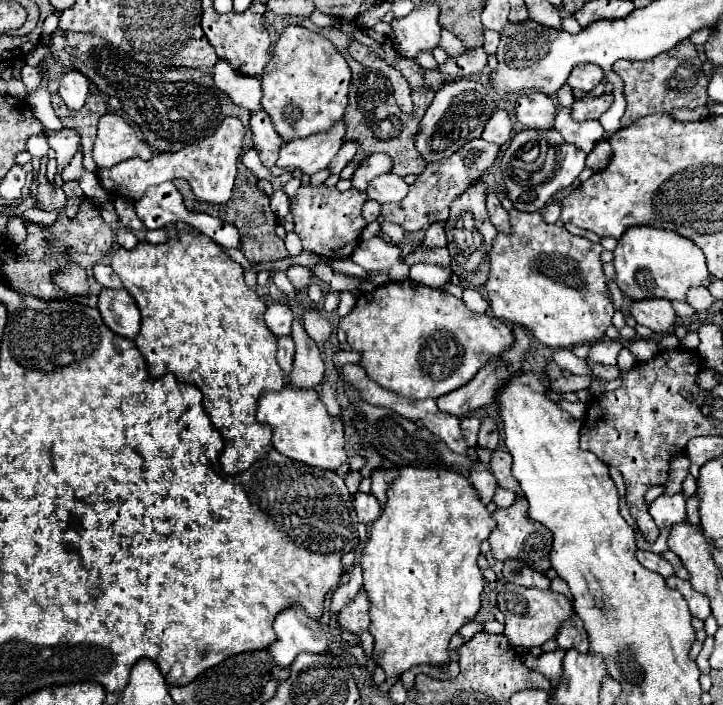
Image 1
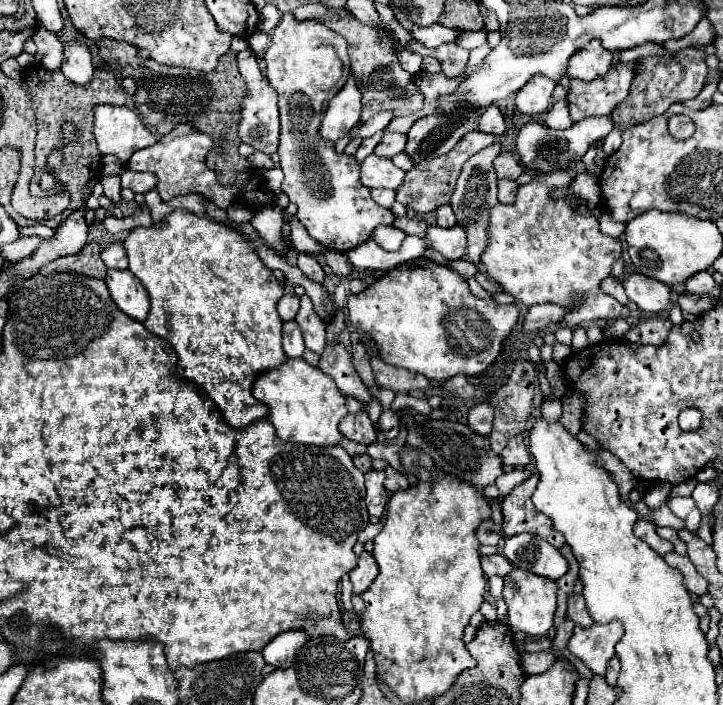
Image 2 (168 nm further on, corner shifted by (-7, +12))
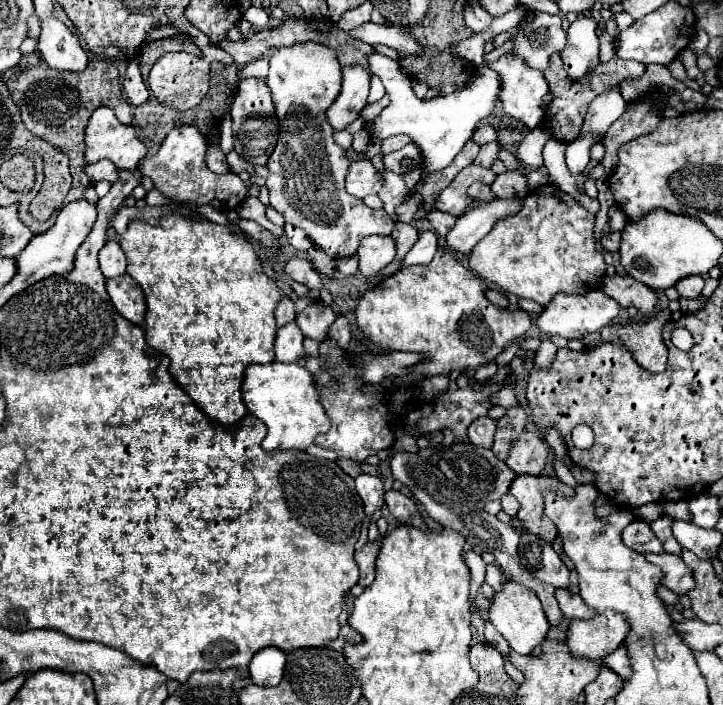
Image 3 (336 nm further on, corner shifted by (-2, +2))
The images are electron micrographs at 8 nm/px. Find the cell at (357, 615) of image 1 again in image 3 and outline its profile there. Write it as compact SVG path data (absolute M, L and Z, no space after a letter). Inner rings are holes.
M378 540L374 544L366 544L354 558L356 558L356 564L360 568L360 580L358 584L368 588L372 582L374 582L374 560L376 560L376 554L378 554Z

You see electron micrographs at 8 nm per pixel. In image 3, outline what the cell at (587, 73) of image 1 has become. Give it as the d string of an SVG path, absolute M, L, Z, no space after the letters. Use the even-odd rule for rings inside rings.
M578 16L568 28L568 44L560 54L570 80L584 80L584 76L600 64L598 50L600 44L596 36L596 20Z

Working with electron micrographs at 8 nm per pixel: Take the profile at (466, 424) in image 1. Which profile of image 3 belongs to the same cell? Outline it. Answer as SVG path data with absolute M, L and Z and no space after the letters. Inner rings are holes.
M482 416L482 418L474 420L474 422L468 426L468 438L470 438L470 442L474 442L476 446L492 448L494 430L496 430L496 420L492 420L492 418L488 418L488 416Z

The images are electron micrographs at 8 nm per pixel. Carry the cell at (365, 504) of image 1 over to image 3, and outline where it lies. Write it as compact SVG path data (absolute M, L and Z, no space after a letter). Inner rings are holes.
M360 474L356 478L356 490L364 502L366 516L372 516L376 510L384 506L384 486L380 478L370 474Z

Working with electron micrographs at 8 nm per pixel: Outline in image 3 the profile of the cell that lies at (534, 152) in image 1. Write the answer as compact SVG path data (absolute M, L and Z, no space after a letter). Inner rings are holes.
M618 90L600 94L600 98L590 104L590 110L588 110L582 130L580 130L580 136L584 136L584 134L602 136L610 128L610 124L622 116L622 110L626 110L626 100L620 96Z

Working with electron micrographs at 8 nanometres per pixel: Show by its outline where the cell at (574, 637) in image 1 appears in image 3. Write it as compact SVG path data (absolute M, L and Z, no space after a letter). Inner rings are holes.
M558 588L556 590L556 600L558 600L558 604L560 604L560 610L562 610L562 614L566 616L566 618L570 618L570 620L590 620L590 618L594 618L594 610L590 610L584 602L582 602L582 598L578 596L578 594L572 594L572 592L568 592L568 590L564 590L564 588Z

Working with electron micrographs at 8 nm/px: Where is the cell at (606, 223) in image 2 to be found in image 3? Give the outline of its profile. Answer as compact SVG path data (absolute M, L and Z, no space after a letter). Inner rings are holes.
M616 204L610 206L610 210L608 210L608 226L610 226L610 232L620 232L626 224L628 224L628 220L626 220L624 212Z

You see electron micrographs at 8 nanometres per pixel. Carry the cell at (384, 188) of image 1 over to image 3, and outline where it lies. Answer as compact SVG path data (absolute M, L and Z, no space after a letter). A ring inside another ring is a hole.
M360 160L352 162L346 176L346 192L354 198L366 198L368 194L378 194L382 190L382 174L374 168L372 162Z

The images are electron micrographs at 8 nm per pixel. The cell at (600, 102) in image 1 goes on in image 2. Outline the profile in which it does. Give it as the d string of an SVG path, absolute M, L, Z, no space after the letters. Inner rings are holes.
M617 60L611 66L611 72L607 72L603 78L595 78L591 82L571 80L571 88L567 92L571 120L579 122L589 116L611 114L613 108L627 98L631 80L635 76L635 64L639 64L639 60Z

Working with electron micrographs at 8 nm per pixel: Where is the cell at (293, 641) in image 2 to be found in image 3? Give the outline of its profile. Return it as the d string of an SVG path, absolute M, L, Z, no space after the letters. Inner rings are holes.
M268 648L260 650L254 654L248 670L252 676L254 684L262 686L278 686L278 682L284 676L284 664L286 664L286 654L278 648Z

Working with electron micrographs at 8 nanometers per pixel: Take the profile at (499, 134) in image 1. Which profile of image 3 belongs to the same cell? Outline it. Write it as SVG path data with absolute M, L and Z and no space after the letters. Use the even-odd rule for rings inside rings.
M480 126L478 130L474 130L474 136L472 140L482 146L482 144L488 144L488 142L494 142L496 140L496 130L492 126Z

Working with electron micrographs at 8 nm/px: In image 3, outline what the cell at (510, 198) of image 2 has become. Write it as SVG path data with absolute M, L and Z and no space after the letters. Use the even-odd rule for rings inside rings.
M518 172L498 174L490 188L496 194L496 198L506 198L506 200L524 198L528 194L526 192L526 176L518 174Z

